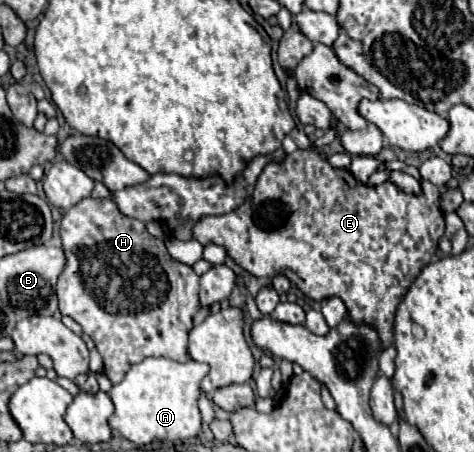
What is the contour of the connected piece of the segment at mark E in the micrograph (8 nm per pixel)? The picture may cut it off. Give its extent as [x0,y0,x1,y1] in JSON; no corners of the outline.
[194,150,458,350]

